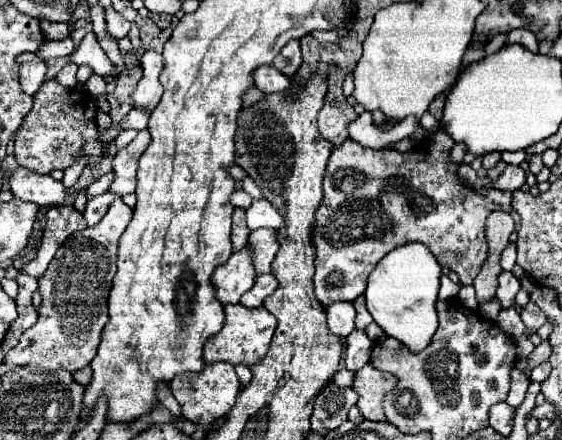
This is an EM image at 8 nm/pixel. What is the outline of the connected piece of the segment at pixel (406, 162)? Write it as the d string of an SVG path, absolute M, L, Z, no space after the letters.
M437 129L435 131L435 141L427 141L427 143L421 143L419 147L415 147L411 153L399 153L399 151L373 151L369 147L363 147L351 139L343 141L341 145L335 145L333 147L333 153L329 157L329 163L327 163L327 173L325 173L325 179L323 179L323 201L315 213L315 229L313 229L313 243L317 247L317 259L315 259L315 295L317 299L327 307L335 301L353 301L357 295L361 295L365 291L365 285L367 285L367 277L369 273L375 269L375 265L393 249L405 245L405 243L423 243L433 255L435 259L439 261L439 265L455 271L459 275L459 281L463 285L471 285L473 279L477 277L477 273L481 271L483 263L487 261L487 255L489 255L489 245L487 245L487 237L485 237L485 219L487 215L491 213L491 209L495 207L503 207L505 211L513 211L511 209L511 199L513 199L513 191L497 191L497 189L489 189L489 191L475 191L471 187L465 187L463 183L457 181L455 177L455 171L457 171L457 165L455 163L447 163L447 151L453 147L451 143L451 137L445 135L445 131Z

